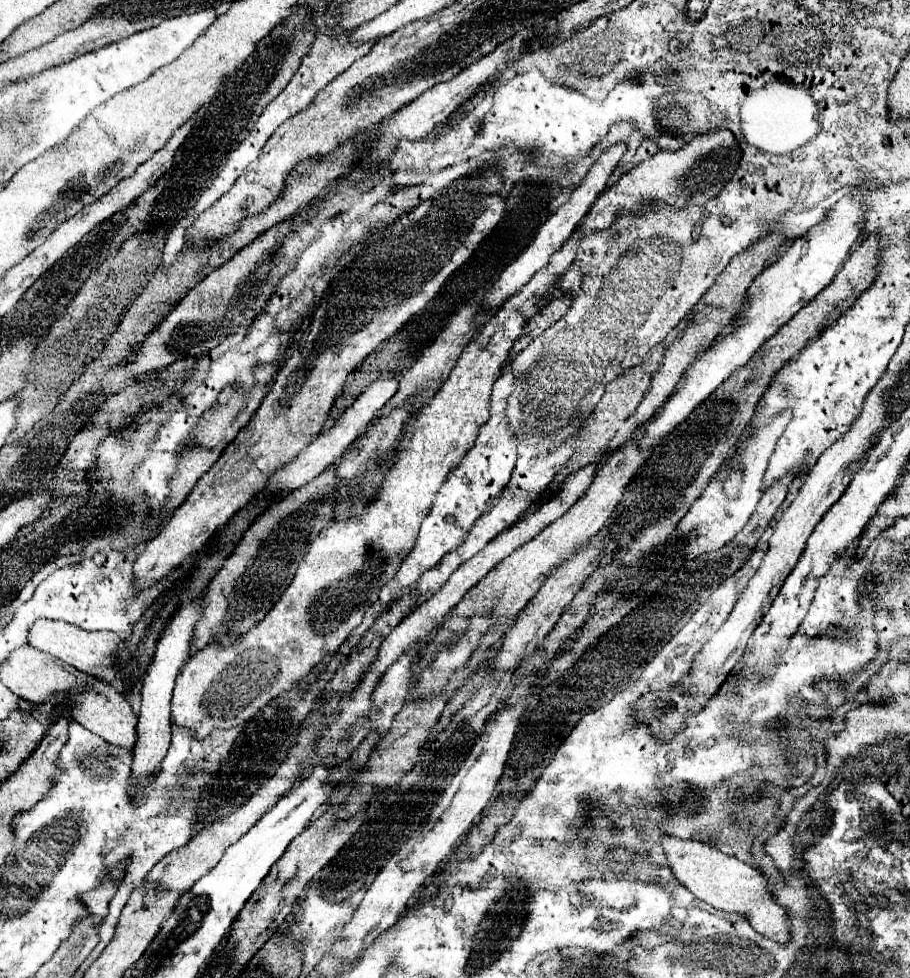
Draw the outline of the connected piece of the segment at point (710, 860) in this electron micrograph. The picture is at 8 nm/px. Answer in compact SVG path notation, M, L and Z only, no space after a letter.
M662 835L660 845L664 847L664 853L668 857L668 869L674 875L674 879L678 879L698 899L706 901L716 909L744 915L750 921L750 925L768 939L774 939L780 943L786 943L790 939L784 909L774 901L766 885L766 879L752 865L736 857L730 857L720 849L696 839Z

